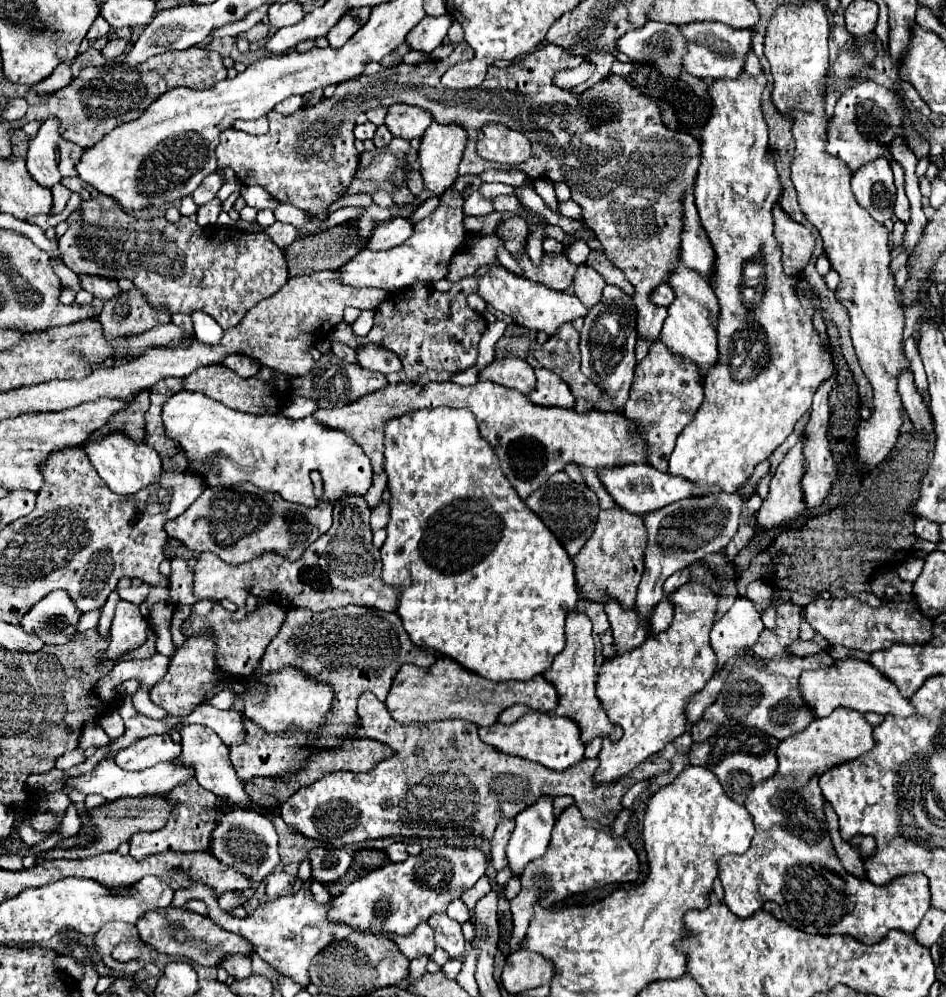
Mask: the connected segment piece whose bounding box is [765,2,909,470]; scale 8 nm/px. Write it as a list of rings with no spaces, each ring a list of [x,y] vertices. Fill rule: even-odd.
[[[805,2],[801,6],[795,4],[783,4],[777,14],[773,14],[771,24],[767,28],[765,36],[765,56],[771,64],[771,74],[773,74],[773,102],[775,106],[793,120],[793,136],[797,140],[795,146],[795,160],[791,164],[791,180],[795,184],[795,190],[799,194],[799,204],[801,210],[807,214],[811,224],[819,228],[819,234],[823,236],[823,248],[825,256],[829,258],[831,266],[839,272],[841,282],[835,290],[837,300],[847,306],[849,316],[851,316],[851,338],[853,346],[857,352],[857,358],[861,360],[861,368],[865,376],[869,378],[875,400],[873,400],[873,414],[867,422],[861,422],[857,428],[857,456],[859,464],[865,464],[865,470],[875,468],[895,446],[899,428],[901,428],[901,412],[903,404],[897,394],[897,376],[903,368],[909,366],[903,348],[901,348],[901,336],[903,336],[903,310],[901,304],[895,298],[893,290],[893,274],[891,274],[891,254],[887,246],[889,232],[883,224],[871,218],[871,214],[859,206],[855,200],[849,180],[851,180],[851,170],[849,166],[839,160],[837,156],[829,156],[825,152],[827,146],[827,128],[829,128],[829,116],[825,114],[825,82],[829,74],[829,48],[827,48],[827,38],[829,38],[829,22],[825,16],[825,6],[821,2]]]

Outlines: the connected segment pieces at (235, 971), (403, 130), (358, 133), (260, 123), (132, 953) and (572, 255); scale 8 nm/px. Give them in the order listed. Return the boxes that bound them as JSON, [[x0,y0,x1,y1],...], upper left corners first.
[[219,954,251,980],[385,104,433,140],[355,122,377,140],[232,115,269,135],[113,944,139,962],[567,240,589,264]]

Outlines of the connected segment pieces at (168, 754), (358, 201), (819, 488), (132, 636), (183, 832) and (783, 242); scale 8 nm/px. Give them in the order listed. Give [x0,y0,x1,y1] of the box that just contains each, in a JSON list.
[[115,734,181,772],[329,194,373,212],[803,374,835,508],[107,600,147,658],[131,780,221,858],[775,206,815,276]]

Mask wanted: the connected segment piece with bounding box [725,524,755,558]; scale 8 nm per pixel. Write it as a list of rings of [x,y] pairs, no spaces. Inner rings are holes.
[[[743,524],[743,526],[739,528],[739,534],[737,534],[737,536],[729,542],[729,546],[725,548],[727,556],[729,556],[729,558],[733,558],[733,556],[735,556],[735,554],[737,554],[737,552],[739,552],[739,550],[741,550],[749,540],[751,540],[751,536],[753,536],[753,534],[755,534],[755,530],[753,530],[753,528],[749,528],[747,524]]]

